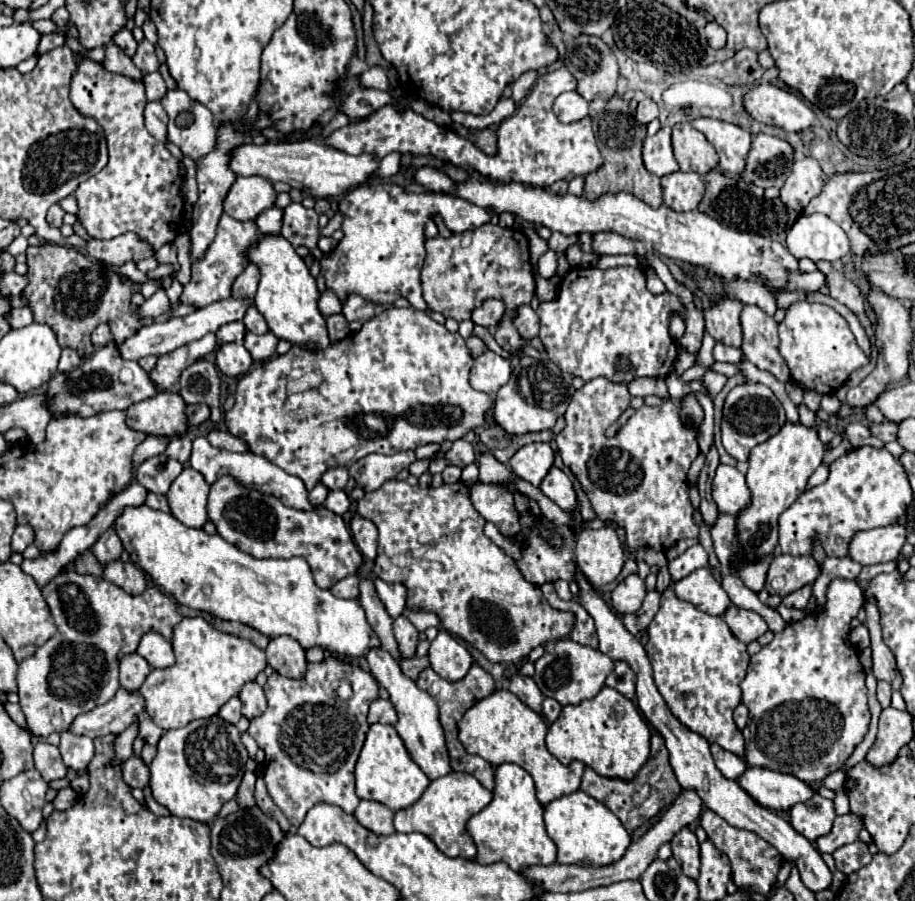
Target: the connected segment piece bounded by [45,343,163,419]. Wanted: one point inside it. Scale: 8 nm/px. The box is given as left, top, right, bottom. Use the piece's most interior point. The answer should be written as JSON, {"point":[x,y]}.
{"point":[94,387]}

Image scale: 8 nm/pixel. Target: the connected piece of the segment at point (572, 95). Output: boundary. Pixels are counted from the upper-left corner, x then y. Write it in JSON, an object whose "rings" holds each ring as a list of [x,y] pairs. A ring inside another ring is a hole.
{"rings":[[[567,91],[555,99],[553,111],[561,123],[575,123],[589,115],[589,103],[577,91]]]}

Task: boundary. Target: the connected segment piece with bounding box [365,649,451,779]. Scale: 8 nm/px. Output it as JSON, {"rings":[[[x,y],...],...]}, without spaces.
{"rings":[[[371,649],[365,659],[369,663],[371,675],[377,679],[379,685],[383,685],[389,691],[389,699],[391,699],[395,711],[397,711],[395,729],[397,729],[399,737],[403,739],[403,743],[405,743],[411,759],[421,767],[421,771],[429,779],[437,779],[437,777],[443,777],[443,775],[451,773],[443,727],[439,725],[439,707],[437,707],[435,699],[427,691],[419,689],[413,679],[405,677],[403,671],[401,671],[401,667],[399,667],[399,661],[393,659],[387,651]]]}

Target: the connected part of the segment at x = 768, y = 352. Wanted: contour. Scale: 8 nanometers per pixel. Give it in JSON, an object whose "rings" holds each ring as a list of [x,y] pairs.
{"rings":[[[745,305],[741,311],[741,327],[743,327],[743,353],[745,359],[773,373],[779,381],[787,383],[791,379],[789,367],[779,353],[779,337],[777,337],[777,321],[761,311],[757,305]]]}

